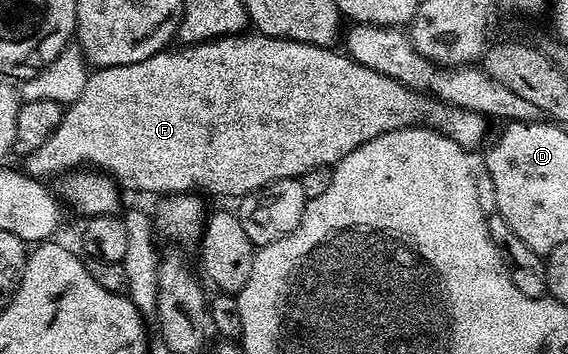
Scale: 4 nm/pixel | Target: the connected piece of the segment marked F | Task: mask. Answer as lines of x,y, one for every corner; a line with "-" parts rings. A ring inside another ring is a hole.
259,32
251,33
227,34
224,38
211,38
209,42
184,44
179,47
181,50
165,48
146,60
93,69
85,82
82,94
65,109
62,124
58,124
58,128
54,128
50,140
46,140
46,144
41,144
39,148
34,148
34,152
23,155
22,169
24,173
32,178
49,180
48,178
54,177
53,179
55,179
71,168
89,164
107,174
125,191
127,191
126,189
141,190
144,194
160,194
159,196
199,192
201,195
221,194
224,198
239,200
245,194
260,190
271,182
277,182
283,178
299,179
314,168
323,166
331,168
337,162
341,162
350,152
354,152
354,148
358,148
386,132
394,132
407,126
430,126
450,140
454,140
454,144
458,144
467,152
474,151
475,146
482,145
481,147
483,147
485,145
484,133
487,132
489,123
484,115
478,112
451,106
449,102
440,102
432,95
422,94
419,90
407,90
401,82
390,76
382,76
382,72
374,72
374,68
366,68
362,64
358,64
353,58
348,57
347,53
341,52
339,49
336,51
336,48
295,42
289,38
271,38

